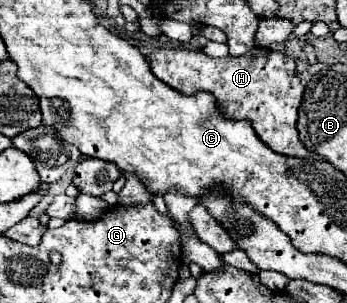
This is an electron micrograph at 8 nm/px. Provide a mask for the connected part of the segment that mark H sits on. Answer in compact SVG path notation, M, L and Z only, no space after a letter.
M253 47L241 57L209 57L203 49L155 49L147 55L151 71L169 87L191 95L211 91L217 97L219 111L231 119L249 119L255 133L273 151L289 157L321 159L305 151L297 135L297 109L303 97L303 85L295 75L295 61L283 53Z

